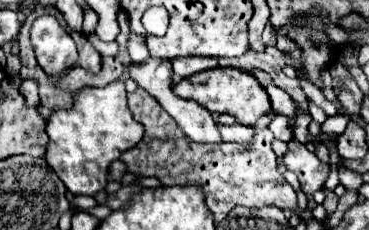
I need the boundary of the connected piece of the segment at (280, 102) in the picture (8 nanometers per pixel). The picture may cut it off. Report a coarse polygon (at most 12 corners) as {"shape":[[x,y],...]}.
{"shape":[[253,71],[269,93],[271,107],[295,123],[295,107],[283,89],[267,73]]}

